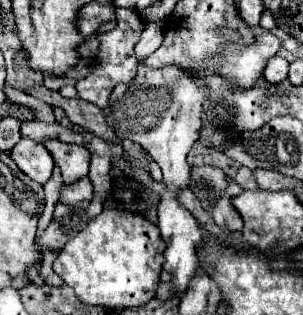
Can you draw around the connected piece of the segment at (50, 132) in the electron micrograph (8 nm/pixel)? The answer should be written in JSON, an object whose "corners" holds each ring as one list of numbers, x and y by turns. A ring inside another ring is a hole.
{"corners":[[27,120,27,122,21,124,21,136,29,136,29,138,39,140,39,142,43,142,43,138,57,138,57,140,63,140,63,142,89,146,83,132,77,132,73,128,65,128,59,122,47,124,47,122,41,122,41,120]]}

